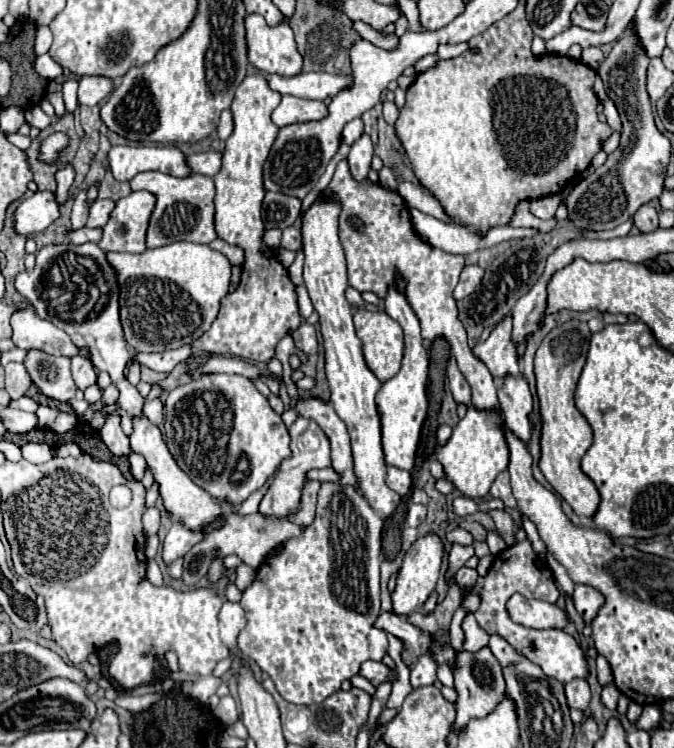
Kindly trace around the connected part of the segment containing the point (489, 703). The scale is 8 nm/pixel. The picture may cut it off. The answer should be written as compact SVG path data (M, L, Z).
M482 648L480 652L460 652L456 658L456 670L454 670L454 684L456 684L456 692L458 692L458 700L456 700L456 722L454 722L454 730L460 732L462 728L466 728L466 724L474 718L486 718L488 714L494 712L494 708L506 698L506 682L502 676L502 668L498 664L498 660L494 658L494 654L490 652L490 648Z

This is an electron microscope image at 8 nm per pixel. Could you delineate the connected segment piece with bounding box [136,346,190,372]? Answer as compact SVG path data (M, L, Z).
M182 346L178 350L166 350L162 354L142 354L142 352L136 354L140 364L148 364L148 368L158 368L158 372L170 372L174 366L188 360L188 356L190 356L190 346L186 348Z

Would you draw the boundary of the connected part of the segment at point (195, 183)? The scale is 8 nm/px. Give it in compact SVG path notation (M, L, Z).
M144 172L130 180L132 192L148 190L156 196L156 206L146 230L146 248L166 246L178 240L210 244L216 238L214 232L214 182L208 176L192 174L190 178L174 178L160 172Z

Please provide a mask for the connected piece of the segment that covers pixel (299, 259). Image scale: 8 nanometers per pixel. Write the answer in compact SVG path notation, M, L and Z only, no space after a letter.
M302 250L297 252L296 258L290 268L288 268L288 273L290 280L295 285L303 283L303 265L304 265L304 254Z

